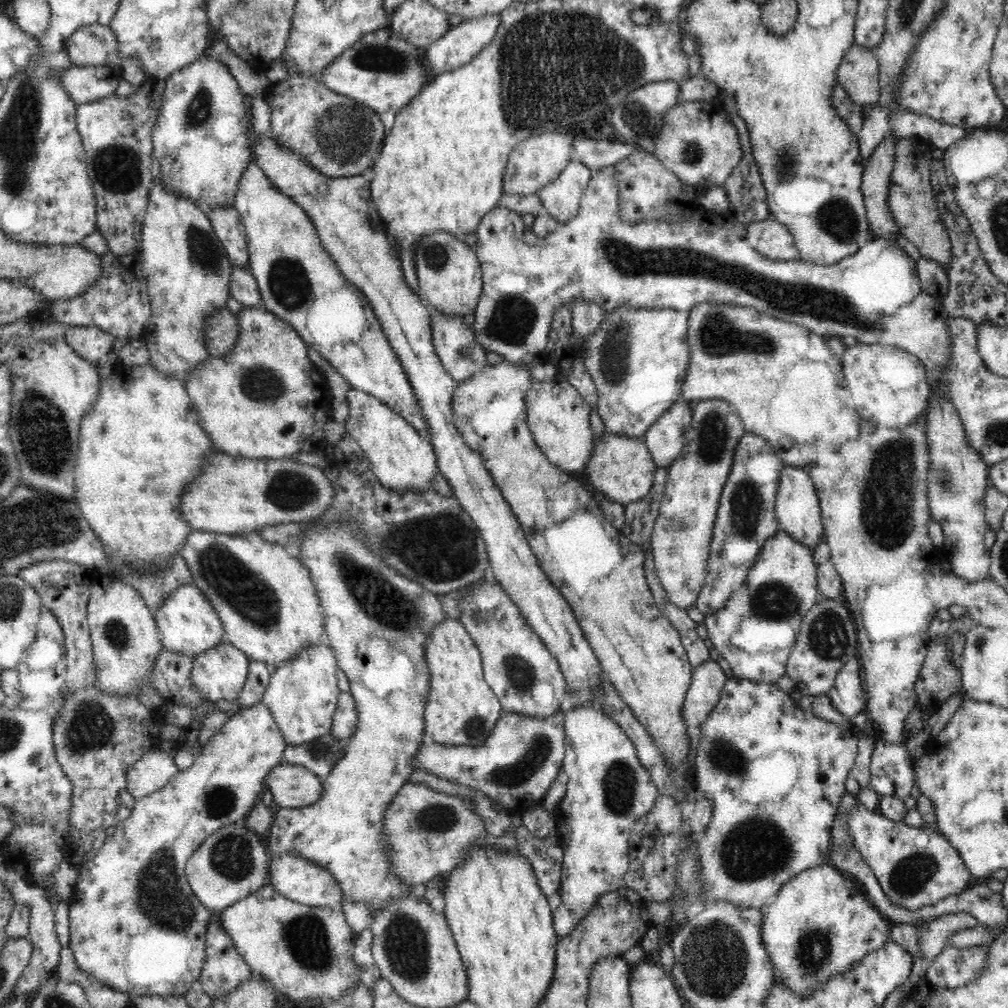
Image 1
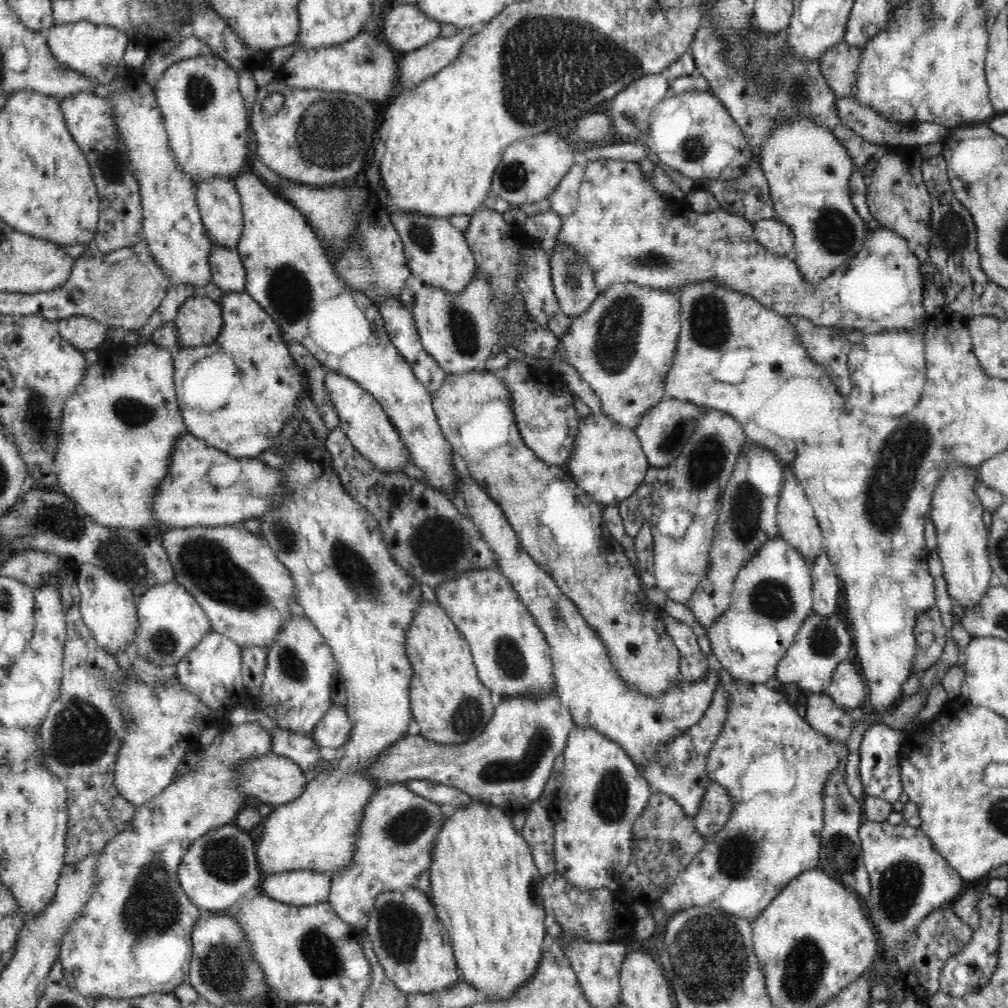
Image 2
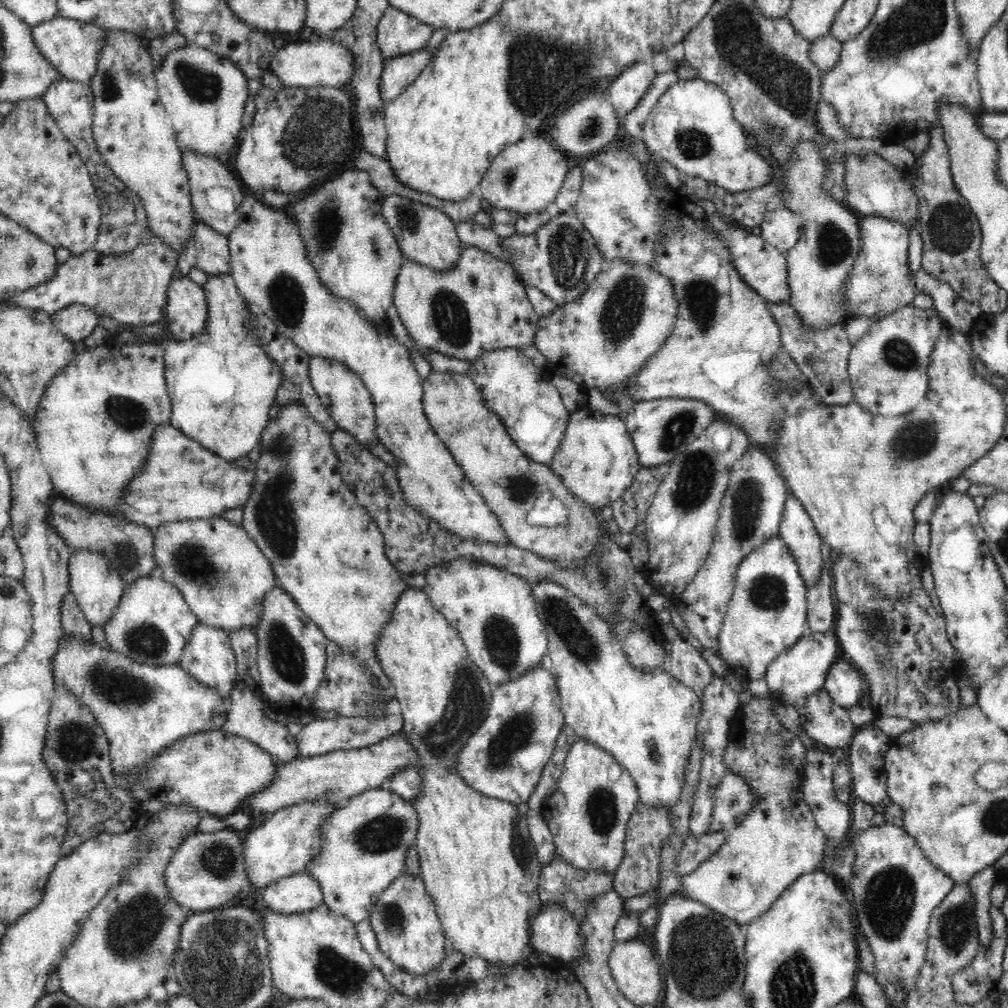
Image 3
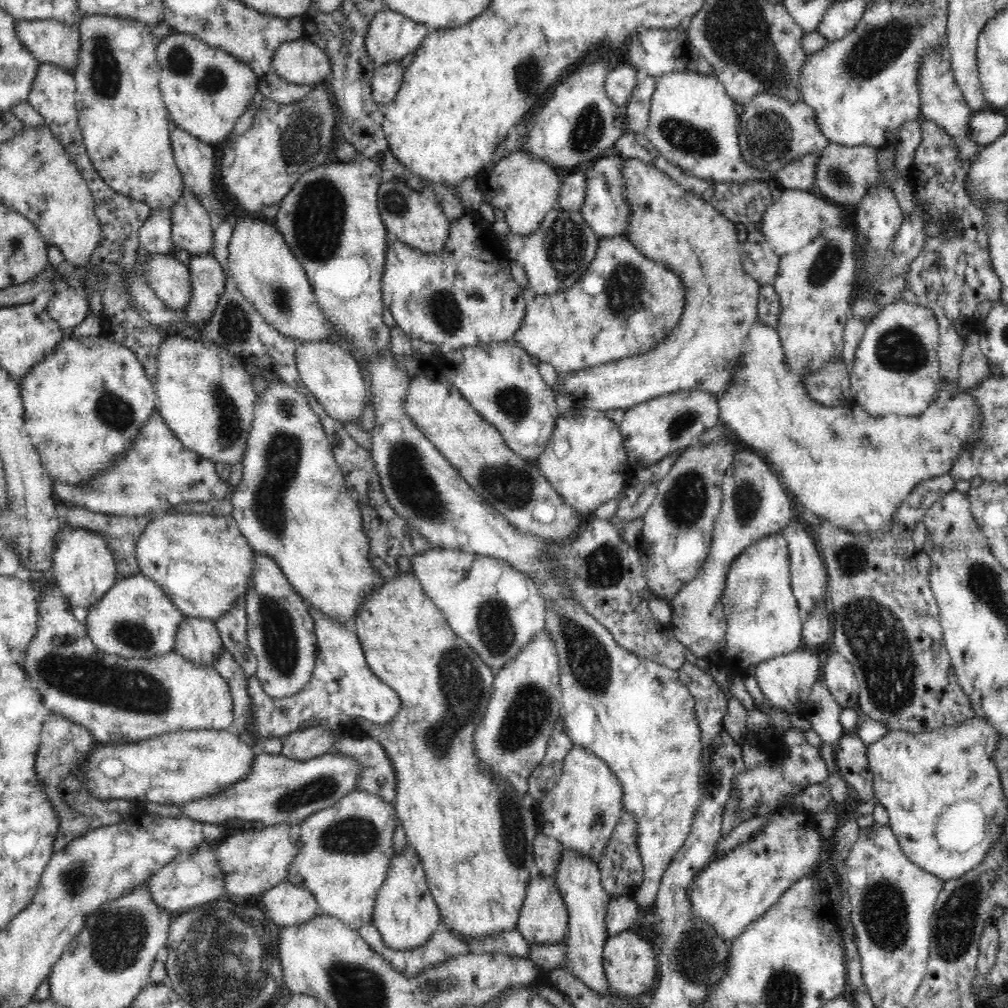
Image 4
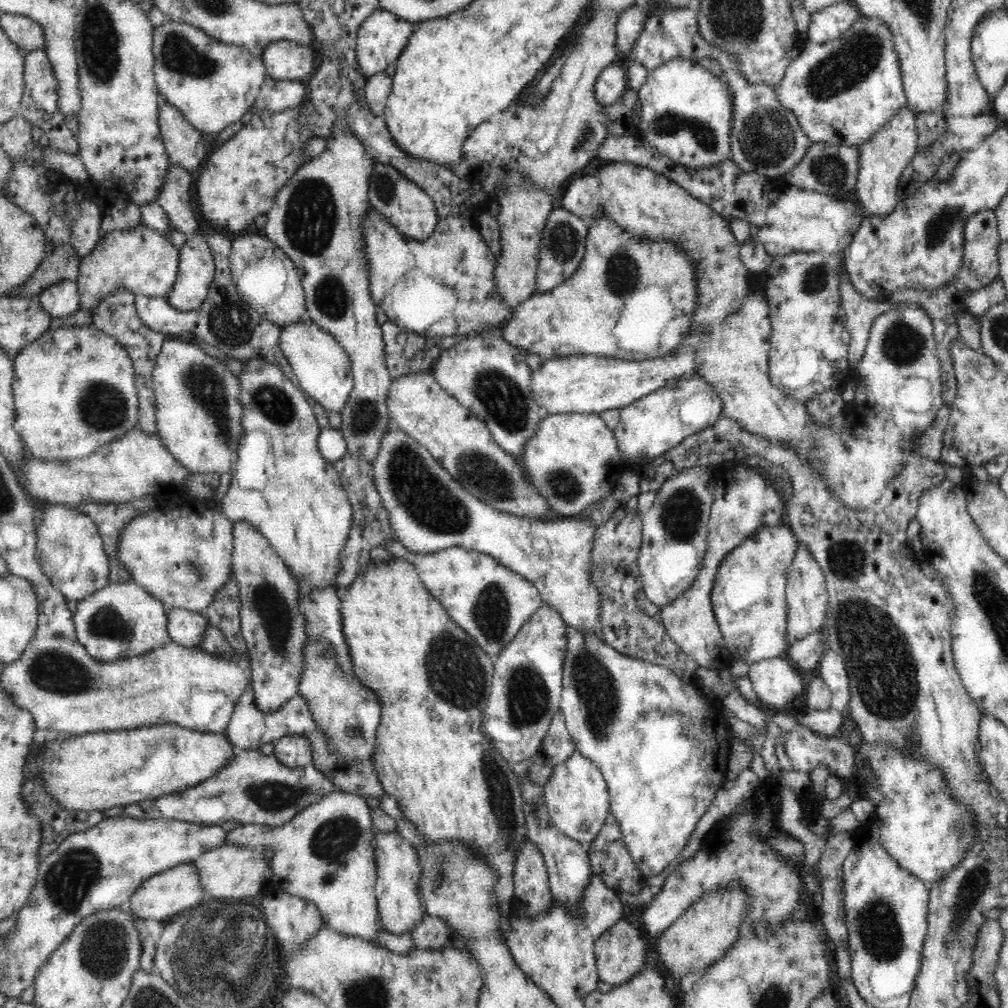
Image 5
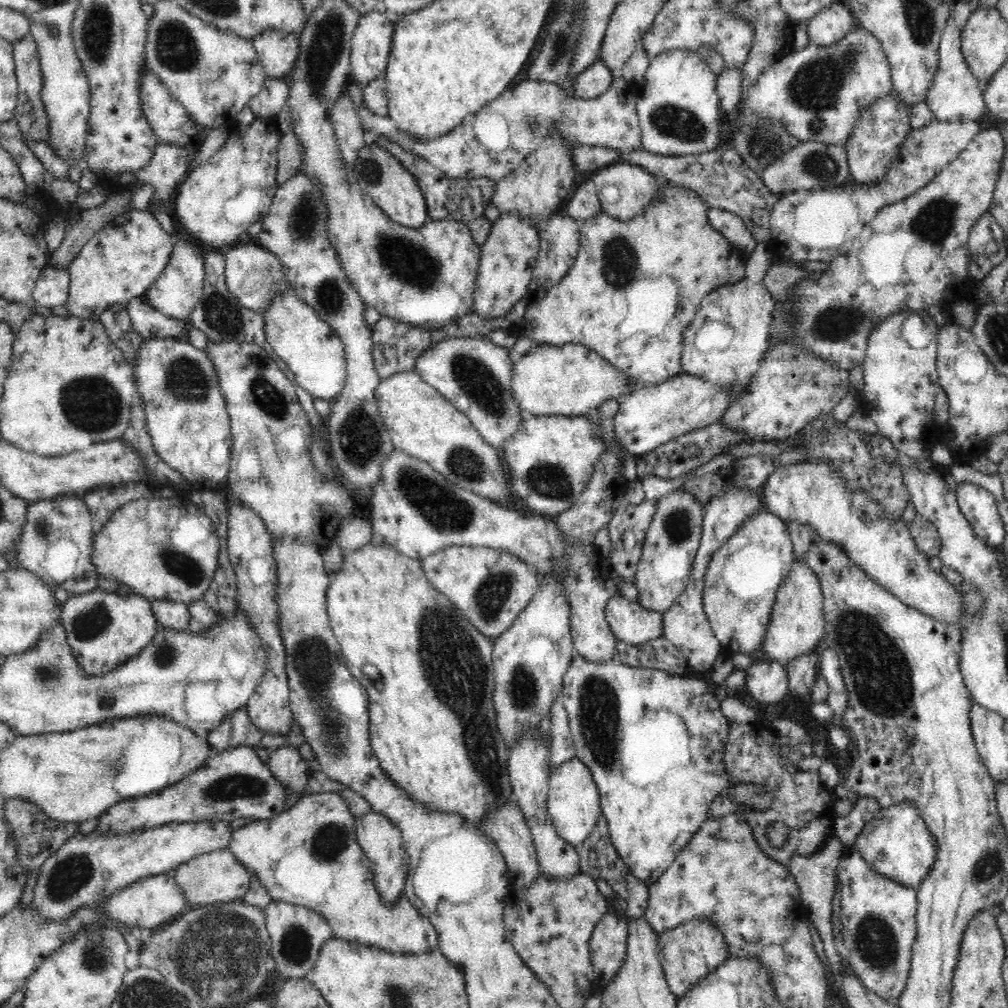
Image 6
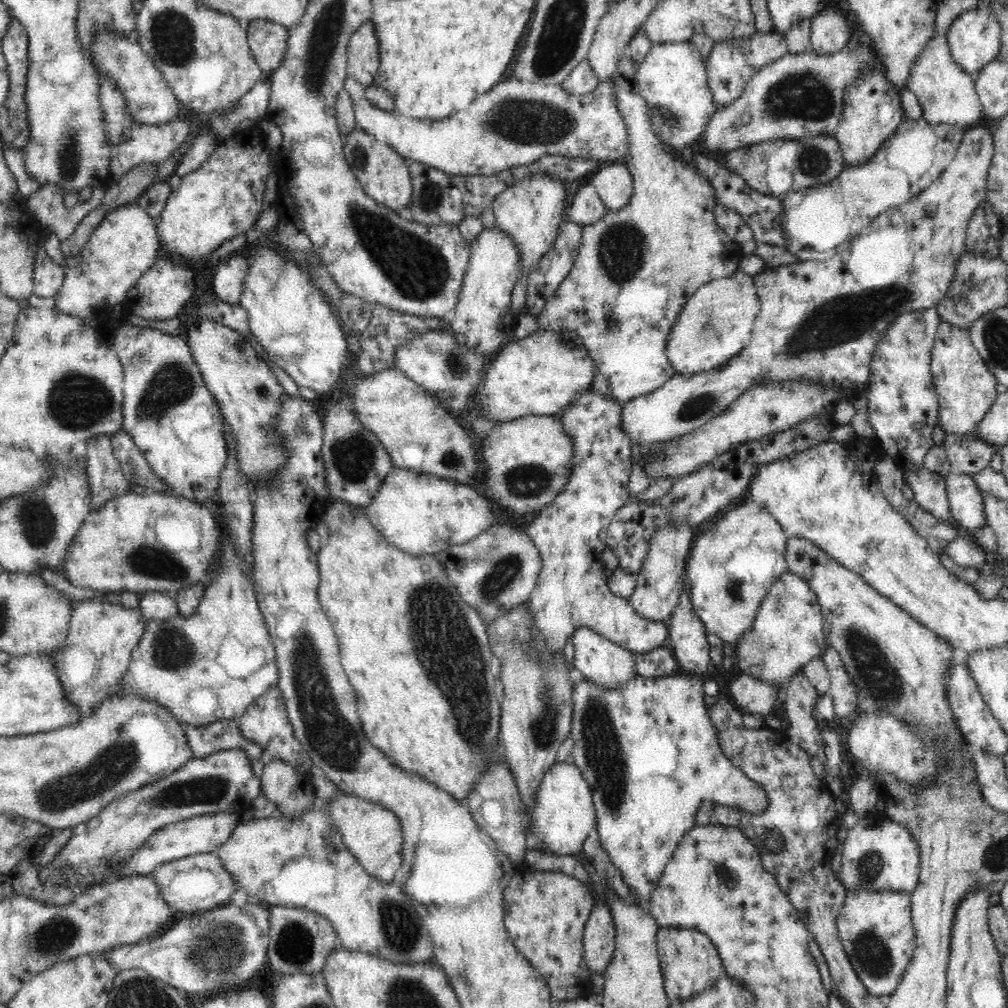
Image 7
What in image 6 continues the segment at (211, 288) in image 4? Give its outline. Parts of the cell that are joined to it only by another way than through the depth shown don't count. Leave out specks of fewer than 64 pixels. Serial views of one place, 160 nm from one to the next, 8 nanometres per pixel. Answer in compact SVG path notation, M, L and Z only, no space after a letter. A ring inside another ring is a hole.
M175 239L169 263L145 292L146 300L166 316L187 320L203 293L205 252L202 245L196 242L190 243L187 240Z

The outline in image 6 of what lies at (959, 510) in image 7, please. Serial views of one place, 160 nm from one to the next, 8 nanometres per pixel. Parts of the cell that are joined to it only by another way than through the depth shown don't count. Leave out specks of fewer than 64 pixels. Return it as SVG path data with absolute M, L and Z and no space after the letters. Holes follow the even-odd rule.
M970 482L959 483L955 491L960 510L977 536L987 545L1000 546L1006 531L995 496Z

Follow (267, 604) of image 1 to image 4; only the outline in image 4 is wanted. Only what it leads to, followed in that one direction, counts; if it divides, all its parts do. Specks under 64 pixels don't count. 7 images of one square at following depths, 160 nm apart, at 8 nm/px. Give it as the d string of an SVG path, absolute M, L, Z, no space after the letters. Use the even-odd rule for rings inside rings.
M173 512L156 516L136 543L140 574L158 584L183 616L215 621L228 614L232 604L245 600L256 551L242 534L236 519L213 512Z

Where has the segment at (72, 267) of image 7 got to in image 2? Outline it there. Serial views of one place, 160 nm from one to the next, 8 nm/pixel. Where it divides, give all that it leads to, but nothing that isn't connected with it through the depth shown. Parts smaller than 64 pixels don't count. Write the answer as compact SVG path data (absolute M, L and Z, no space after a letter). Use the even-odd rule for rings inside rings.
M206 294L190 295L177 310L175 322L179 344L199 347L212 344L222 328L222 309Z

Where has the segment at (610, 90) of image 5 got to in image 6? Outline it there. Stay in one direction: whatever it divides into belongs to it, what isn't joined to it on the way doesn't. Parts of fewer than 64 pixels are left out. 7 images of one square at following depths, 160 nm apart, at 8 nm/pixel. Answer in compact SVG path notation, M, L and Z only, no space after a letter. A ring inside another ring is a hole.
M600 60L589 64L588 68L573 80L573 96L584 100L602 96L609 89L613 75L614 72Z

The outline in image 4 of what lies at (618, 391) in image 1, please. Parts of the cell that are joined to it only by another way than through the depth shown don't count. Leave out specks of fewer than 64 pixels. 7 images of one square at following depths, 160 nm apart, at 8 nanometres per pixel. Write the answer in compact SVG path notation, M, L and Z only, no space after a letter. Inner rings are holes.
M625 236L600 239L594 258L585 273L590 274L588 278L594 278L594 274L596 274L596 278L598 276L604 278L604 290L600 290L600 292L584 290L581 279L578 279L569 289L554 294L539 295L533 293L532 289L526 290L523 294L526 299L523 323L517 328L515 335L510 338L510 342L514 342L531 356L537 356L540 361L552 364L558 374L574 374L580 370L596 368L596 366L602 366L601 364L614 363L617 360L642 353L638 352L634 331L627 327L628 317L642 307L650 309L654 314L660 314L656 338L652 338L648 342L648 346L658 346L678 326L685 304L682 279L670 267L648 259Z

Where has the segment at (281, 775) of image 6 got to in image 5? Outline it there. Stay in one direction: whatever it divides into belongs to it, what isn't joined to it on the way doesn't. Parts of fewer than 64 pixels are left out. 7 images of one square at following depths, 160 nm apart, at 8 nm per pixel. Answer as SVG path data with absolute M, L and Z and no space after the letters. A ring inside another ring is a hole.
M296 735L276 740L273 755L288 768L302 768L311 763L312 749L307 738Z

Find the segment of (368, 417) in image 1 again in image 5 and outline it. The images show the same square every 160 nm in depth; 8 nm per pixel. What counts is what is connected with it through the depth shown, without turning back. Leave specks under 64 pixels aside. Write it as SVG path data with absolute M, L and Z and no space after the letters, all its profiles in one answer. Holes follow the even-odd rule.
M311 318L281 327L279 345L297 376L298 387L327 412L341 412L354 386L351 360L344 347Z

